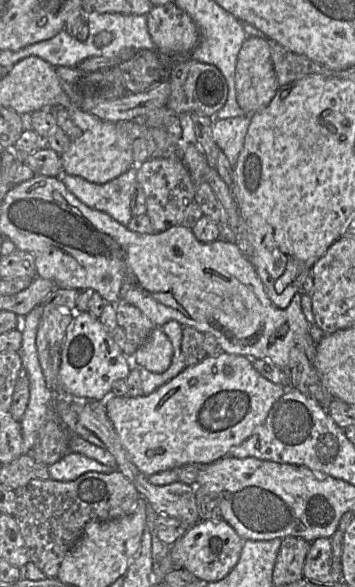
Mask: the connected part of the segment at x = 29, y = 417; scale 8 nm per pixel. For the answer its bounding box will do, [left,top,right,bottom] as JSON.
[19,305,54,454]

